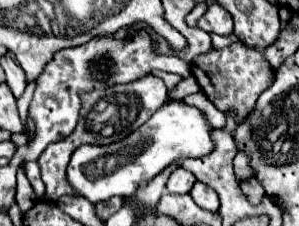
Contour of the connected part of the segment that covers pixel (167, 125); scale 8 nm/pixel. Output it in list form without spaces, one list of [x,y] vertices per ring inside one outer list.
[[[167,102],[163,108],[159,108],[139,130],[135,130],[133,134],[129,134],[127,138],[123,138],[121,142],[113,142],[109,146],[79,146],[73,156],[71,162],[67,166],[67,182],[73,186],[73,190],[87,198],[89,202],[97,204],[101,200],[109,200],[111,196],[131,196],[143,182],[153,180],[165,166],[169,166],[171,162],[179,162],[183,158],[199,158],[203,154],[209,154],[213,150],[213,142],[211,142],[211,126],[207,124],[207,120],[203,118],[203,114],[195,108],[189,106],[185,102]]]

